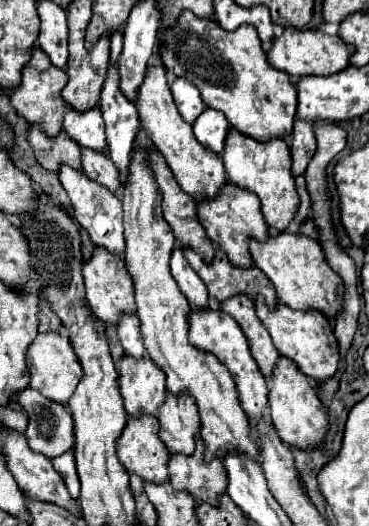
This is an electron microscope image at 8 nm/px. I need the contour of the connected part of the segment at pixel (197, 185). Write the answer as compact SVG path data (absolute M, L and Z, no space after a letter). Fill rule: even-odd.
M148 66L148 74L140 86L140 94L136 98L136 108L140 114L140 124L146 132L146 136L152 140L152 144L160 150L160 154L166 158L170 170L174 172L176 180L180 182L182 190L192 194L194 198L204 198L212 200L220 194L222 186L228 182L222 158L212 154L208 148L200 146L192 134L192 124L188 124L172 98L168 80L166 80L166 70L162 66Z

